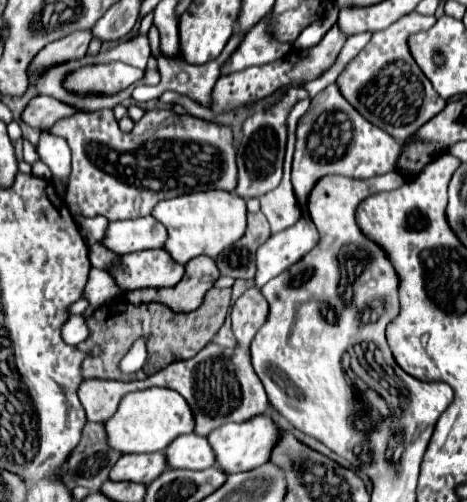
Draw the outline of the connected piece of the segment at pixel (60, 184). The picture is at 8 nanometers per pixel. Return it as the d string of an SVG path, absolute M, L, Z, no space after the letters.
M41 132L37 154L51 168L53 182L57 184L57 192L65 196L65 188L71 176L71 156L69 156L69 146L66 140L51 136L49 132Z

